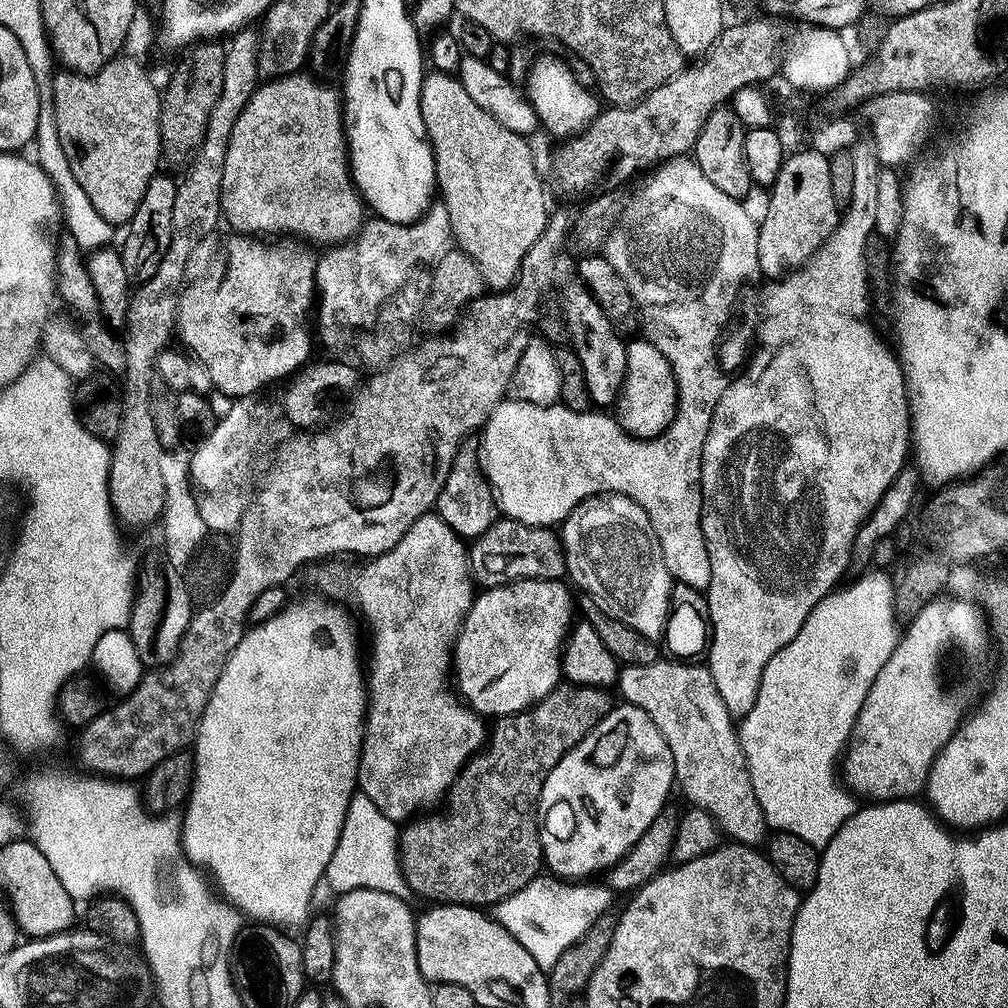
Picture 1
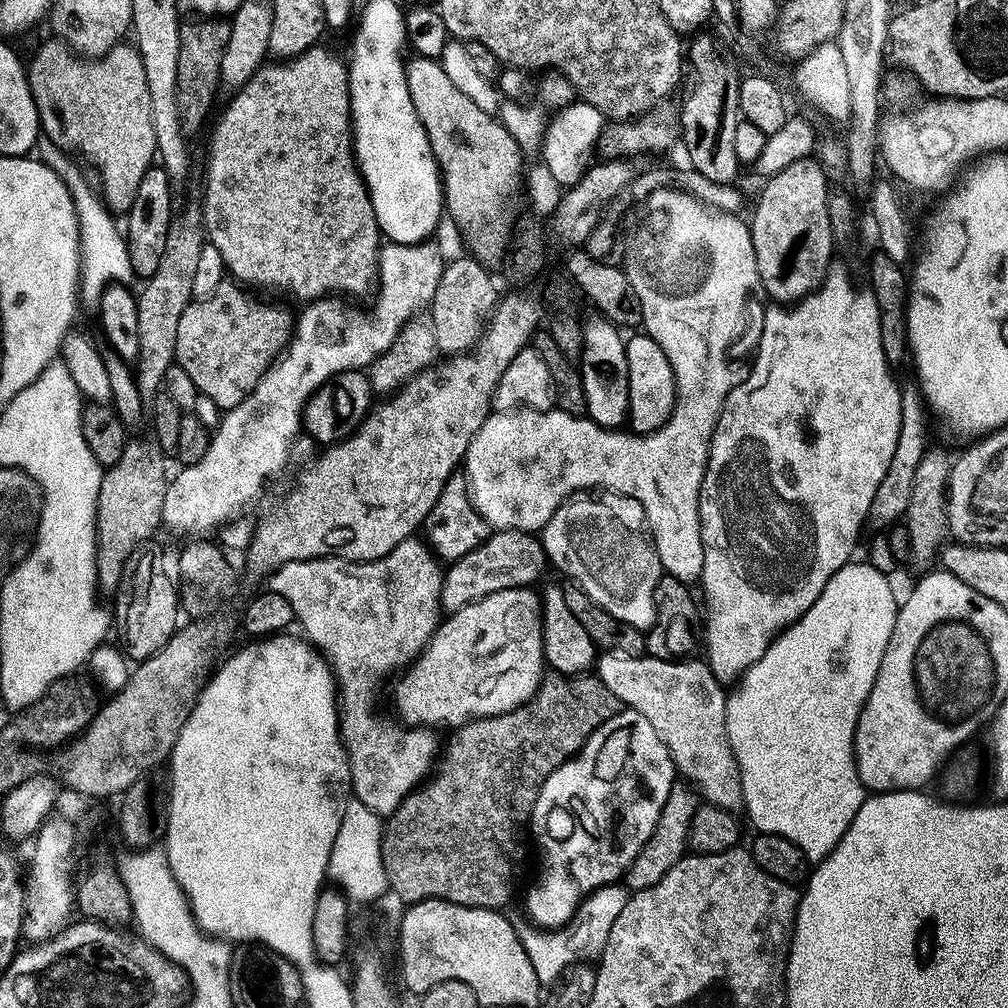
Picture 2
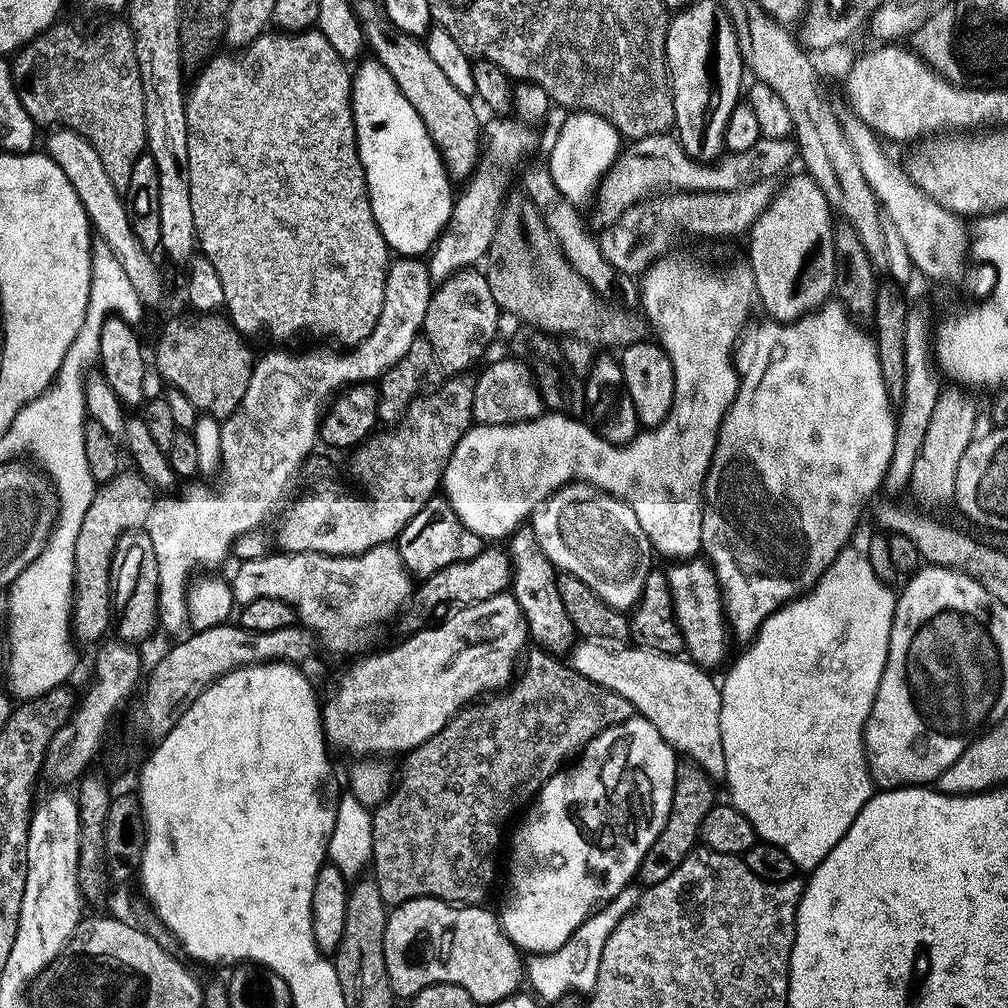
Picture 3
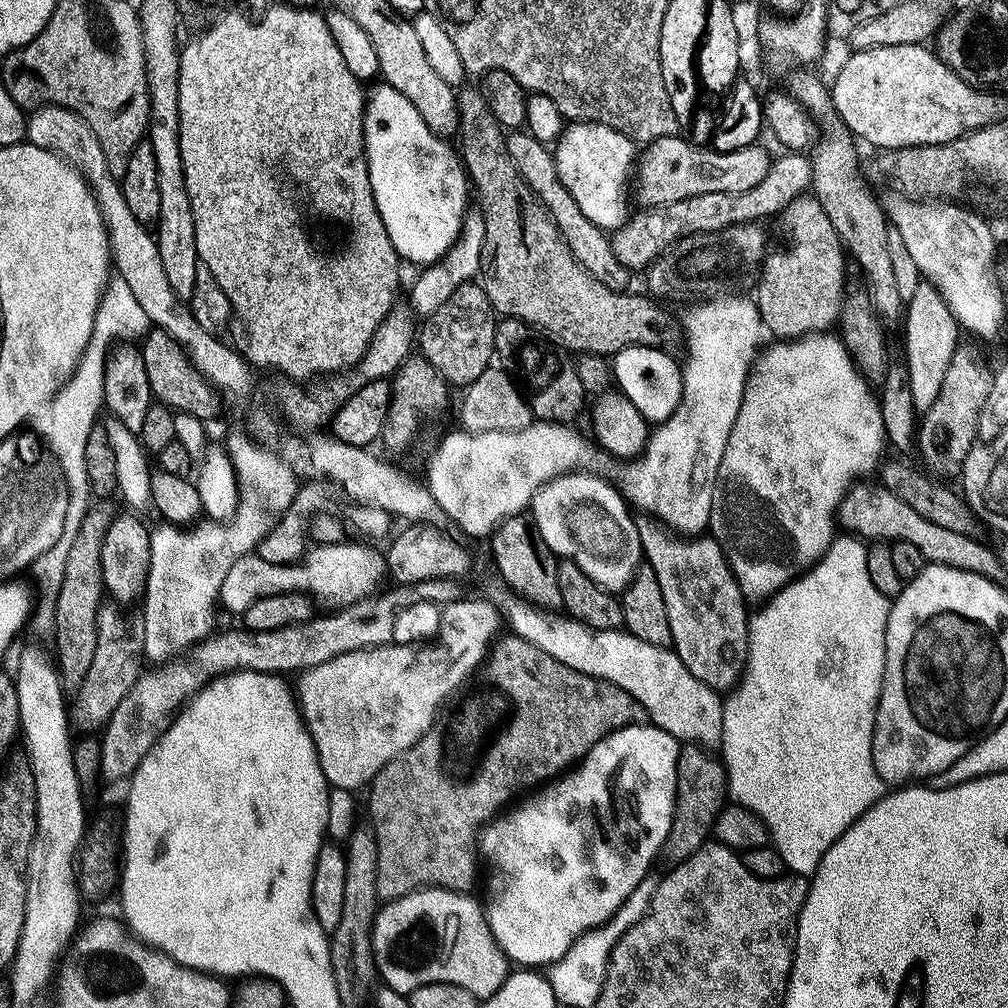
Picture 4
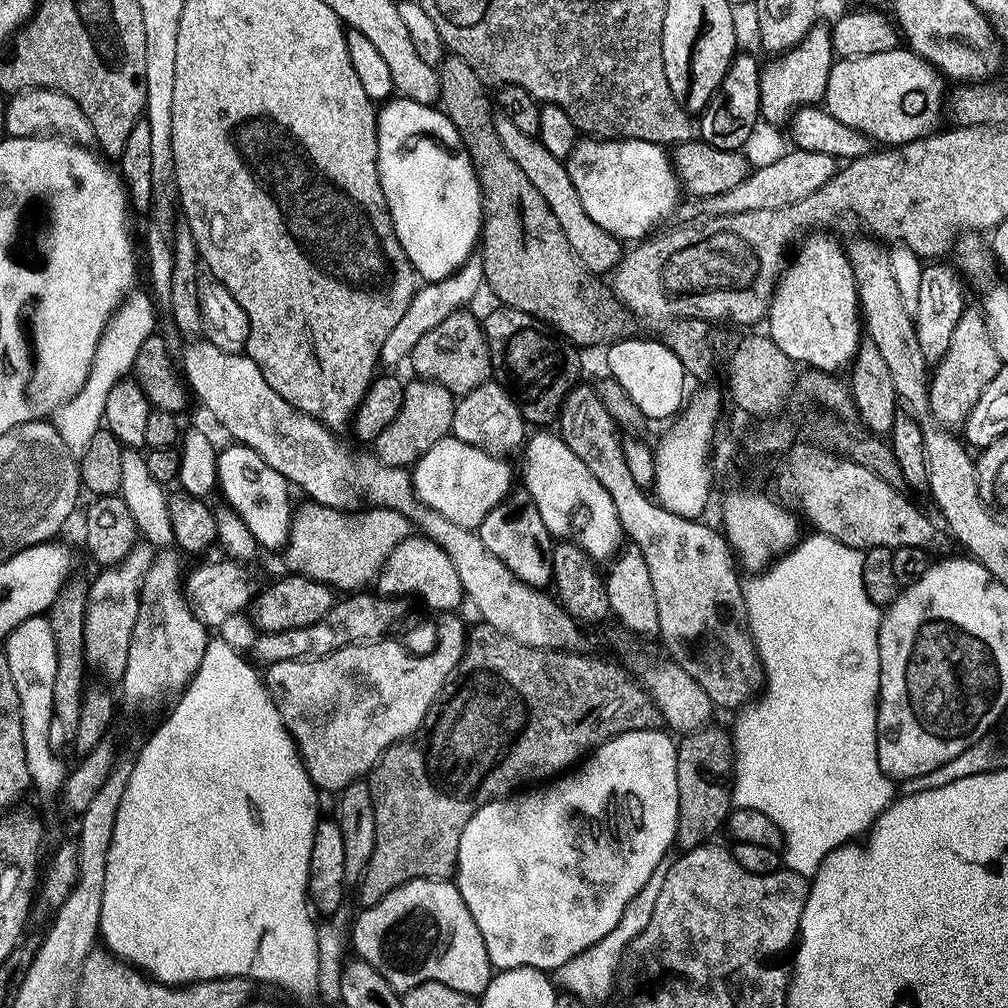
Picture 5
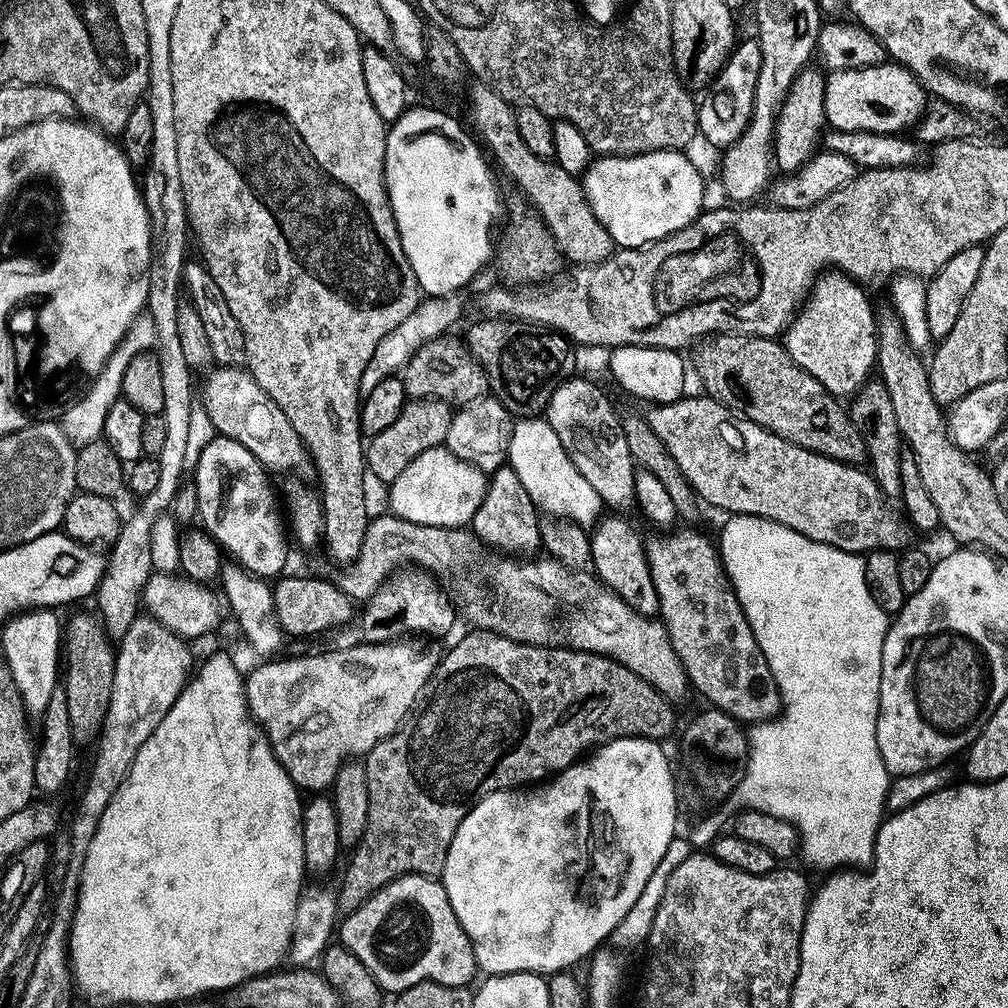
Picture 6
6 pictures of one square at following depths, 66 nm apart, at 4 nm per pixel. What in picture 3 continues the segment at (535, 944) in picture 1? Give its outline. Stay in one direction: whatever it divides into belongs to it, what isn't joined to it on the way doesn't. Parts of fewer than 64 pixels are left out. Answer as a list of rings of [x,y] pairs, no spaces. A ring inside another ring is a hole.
[[[639,883],[627,884],[622,890],[618,890],[618,894],[614,894],[614,898],[601,904],[588,916],[586,922],[582,922],[582,926],[578,926],[578,930],[574,930],[574,934],[570,934],[570,938],[558,950],[529,955],[526,960],[527,987],[532,987],[531,991],[541,1001],[544,999],[543,1003],[548,1006],[564,997],[571,997],[576,992],[590,994],[598,982],[598,962],[602,962],[602,946],[606,946],[606,938],[614,934],[614,926],[618,926],[618,922],[622,922],[622,918],[626,918],[626,914],[630,914],[634,906],[638,906],[641,891]]]

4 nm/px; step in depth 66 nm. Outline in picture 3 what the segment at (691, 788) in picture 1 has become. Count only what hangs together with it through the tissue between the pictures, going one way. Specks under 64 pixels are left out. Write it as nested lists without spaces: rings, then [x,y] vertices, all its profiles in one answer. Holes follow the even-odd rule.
[[[585,639],[584,645],[581,643],[571,657],[572,669],[590,678],[590,682],[598,682],[598,686],[606,686],[606,690],[622,694],[622,698],[626,698],[633,710],[650,721],[654,730],[662,734],[677,754],[693,760],[706,775],[723,777],[726,754],[722,750],[720,684],[712,681],[705,669],[683,655],[659,652],[656,648],[637,646],[635,643],[627,644],[626,640]]]

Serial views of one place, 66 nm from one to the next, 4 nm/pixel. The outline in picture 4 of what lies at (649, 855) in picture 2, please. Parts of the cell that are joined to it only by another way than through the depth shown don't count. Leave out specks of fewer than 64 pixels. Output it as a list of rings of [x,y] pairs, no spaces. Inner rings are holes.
[[[691,742],[685,743],[678,754],[678,762],[676,763],[676,801],[672,811],[670,830],[666,834],[659,855],[661,861],[665,860],[665,865],[675,866],[686,862],[686,858],[690,858],[690,854],[698,851],[703,844],[709,843],[714,822],[729,799],[728,774],[724,770],[721,757],[719,755],[712,755],[716,754],[713,754],[709,749],[699,744]]]

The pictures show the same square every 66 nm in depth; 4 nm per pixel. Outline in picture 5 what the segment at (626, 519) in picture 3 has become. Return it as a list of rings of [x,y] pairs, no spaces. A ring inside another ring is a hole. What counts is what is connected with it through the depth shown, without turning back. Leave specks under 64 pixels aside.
[[[536,430],[533,436],[531,433],[527,437],[523,452],[528,465],[524,468],[523,487],[532,504],[538,506],[538,514],[542,514],[549,537],[577,544],[596,562],[607,556],[615,557],[622,548],[622,533],[618,510],[614,510],[610,494],[606,494],[602,482],[586,470],[586,462],[582,462],[555,431],[548,431],[552,430]]]

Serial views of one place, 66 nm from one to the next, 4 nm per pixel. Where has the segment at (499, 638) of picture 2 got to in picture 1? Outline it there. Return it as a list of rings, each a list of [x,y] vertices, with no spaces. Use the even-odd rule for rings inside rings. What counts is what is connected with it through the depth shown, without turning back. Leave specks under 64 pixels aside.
[[[563,579],[520,580],[485,588],[473,599],[450,649],[450,664],[454,672],[456,668],[456,684],[464,695],[463,703],[473,712],[484,718],[513,716],[532,707],[561,683],[560,654],[574,620],[572,596],[567,587]]]

